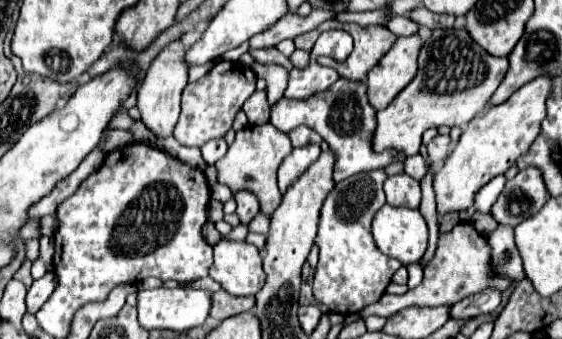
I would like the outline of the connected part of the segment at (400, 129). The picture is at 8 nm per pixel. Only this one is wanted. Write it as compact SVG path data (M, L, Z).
M464 28L432 30L432 36L424 42L418 54L418 74L414 76L414 80L402 92L398 92L398 96L388 104L388 108L384 108L382 112L376 112L376 130L372 136L372 150L374 152L398 150L404 156L418 154L418 148L422 144L422 134L428 128L462 126L462 124L468 124L476 114L480 114L490 104L490 98L500 86L506 72L508 72L508 58L494 58L486 54L486 50L478 48L478 44L470 40Z

